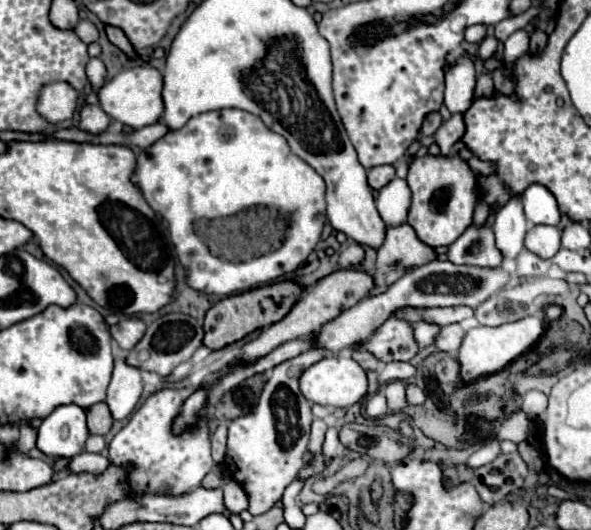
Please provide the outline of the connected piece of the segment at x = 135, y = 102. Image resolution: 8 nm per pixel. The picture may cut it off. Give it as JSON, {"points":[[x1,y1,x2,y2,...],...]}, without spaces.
{"points":[[137,66,119,72,113,80,109,80,101,90,99,90,99,102,101,108,113,118,119,120,131,128,143,128,149,124,155,124,161,114,163,114,163,76,157,68,153,66]]}

